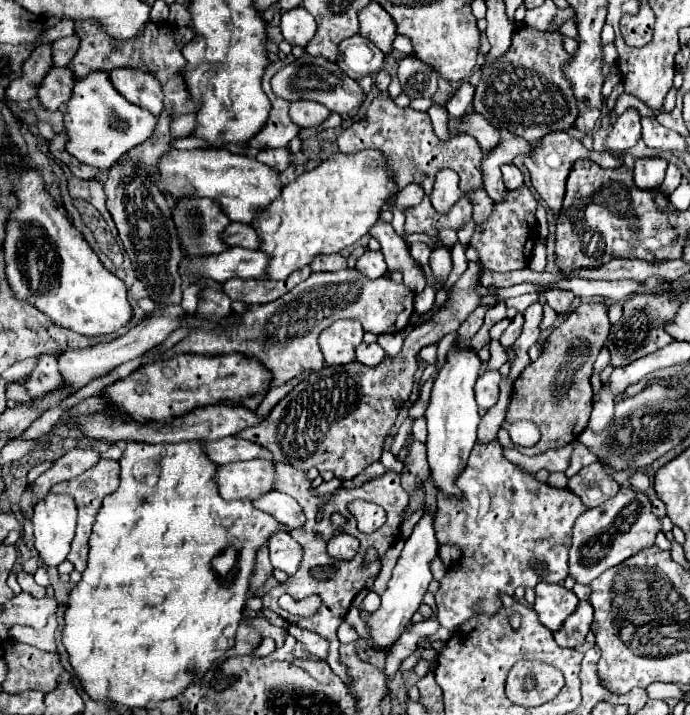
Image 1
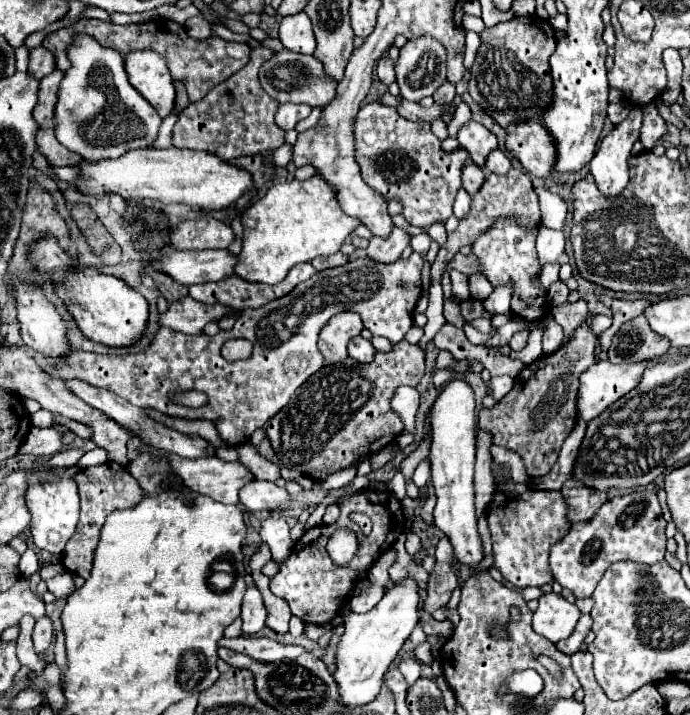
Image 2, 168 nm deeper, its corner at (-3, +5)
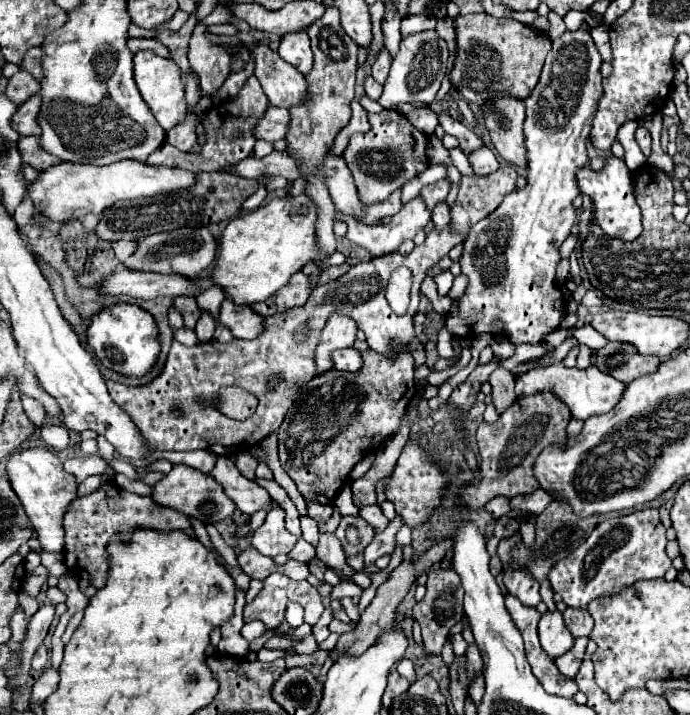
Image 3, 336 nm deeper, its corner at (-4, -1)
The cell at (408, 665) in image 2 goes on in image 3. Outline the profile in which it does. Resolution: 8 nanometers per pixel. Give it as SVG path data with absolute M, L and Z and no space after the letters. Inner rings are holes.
M401 659L401 661L397 663L397 673L399 673L401 677L405 677L409 683L413 683L413 681L417 679L415 667L413 667L413 663L411 663L409 659Z

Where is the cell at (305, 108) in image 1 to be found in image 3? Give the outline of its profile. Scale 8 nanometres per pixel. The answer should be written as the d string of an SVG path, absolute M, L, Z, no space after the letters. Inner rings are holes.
M269 107L267 115L263 115L263 119L259 121L259 127L255 127L255 135L259 135L259 139L265 141L279 141L287 135L289 121L291 121L289 109Z

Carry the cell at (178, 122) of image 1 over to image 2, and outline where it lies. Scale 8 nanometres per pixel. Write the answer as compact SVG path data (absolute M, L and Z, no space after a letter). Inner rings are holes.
M254 47L250 61L238 73L224 83L216 85L202 101L190 103L172 131L172 145L178 149L208 151L224 161L242 155L258 155L284 145L284 131L274 123L278 101L274 101L264 89L258 87L258 69L272 57L274 51L266 47Z

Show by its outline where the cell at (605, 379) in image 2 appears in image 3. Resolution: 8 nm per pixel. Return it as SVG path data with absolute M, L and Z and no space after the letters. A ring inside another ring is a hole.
M561 363L551 365L551 367L537 367L537 369L531 369L519 377L515 377L515 393L517 395L525 395L525 393L529 395L529 393L541 391L547 387L555 387L555 391L559 391L559 397L567 403L567 407L571 407L571 415L581 421L587 421L593 415L611 411L621 401L625 389L627 389L625 383L621 383L619 379L613 379L611 375L599 371L597 367L567 369Z

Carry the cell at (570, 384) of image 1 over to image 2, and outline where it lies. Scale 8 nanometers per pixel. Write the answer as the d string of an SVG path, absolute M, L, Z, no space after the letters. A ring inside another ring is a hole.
M588 315L584 325L576 329L572 341L566 347L560 347L550 357L540 357L528 365L514 381L512 391L490 409L478 413L478 427L492 435L492 445L506 447L518 453L524 459L526 475L530 479L546 475L558 459L560 447L572 427L576 425L578 411L578 377L594 365L596 335L590 331L590 321L594 315Z

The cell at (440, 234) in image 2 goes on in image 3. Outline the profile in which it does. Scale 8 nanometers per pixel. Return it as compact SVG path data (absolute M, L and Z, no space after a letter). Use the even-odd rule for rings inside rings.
M439 203L439 207L435 207L435 211L431 213L431 227L435 231L441 231L449 225L449 207L445 203Z

